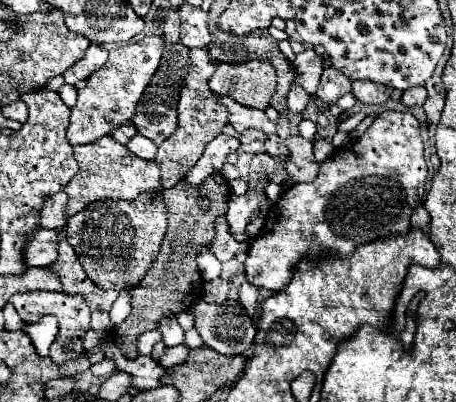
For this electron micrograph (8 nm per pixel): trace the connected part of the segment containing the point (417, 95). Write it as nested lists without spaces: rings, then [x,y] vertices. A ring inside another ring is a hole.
[[[415,85],[407,91],[403,91],[403,97],[401,101],[407,105],[407,107],[413,107],[413,105],[423,105],[425,103],[425,97],[427,97],[427,91],[423,85]]]

